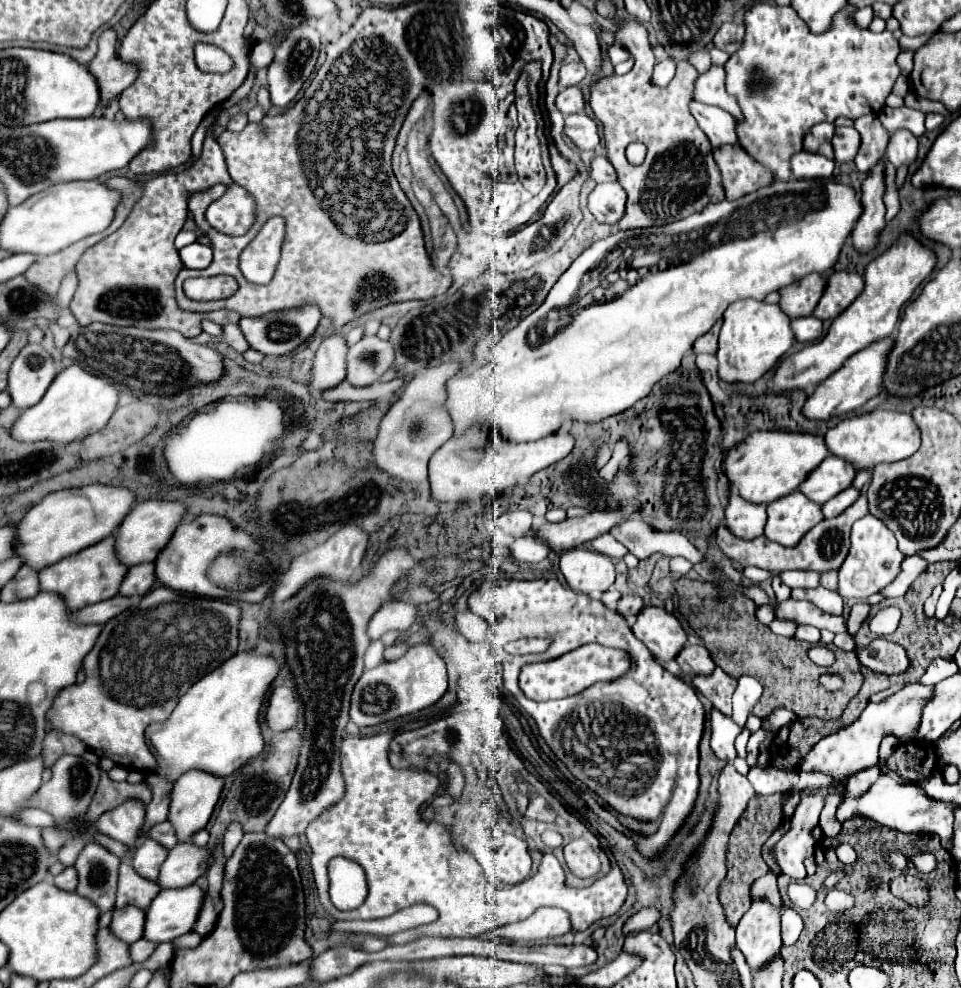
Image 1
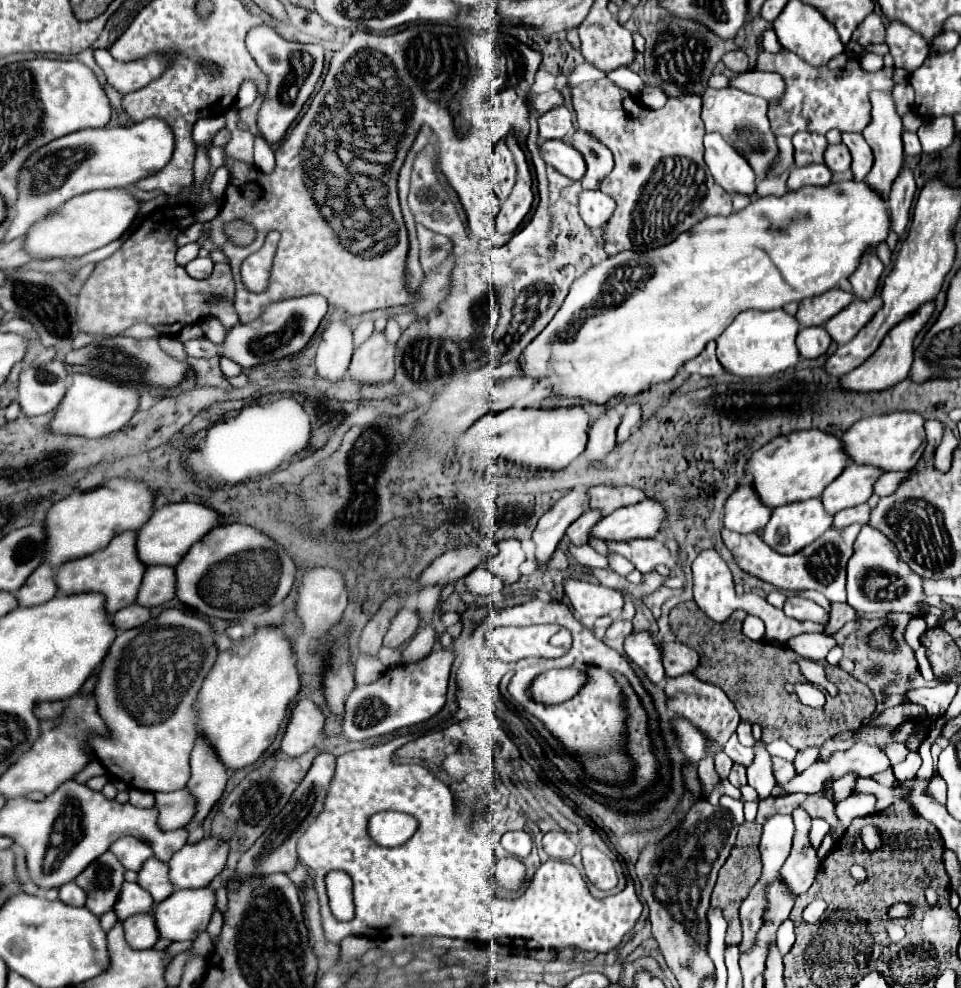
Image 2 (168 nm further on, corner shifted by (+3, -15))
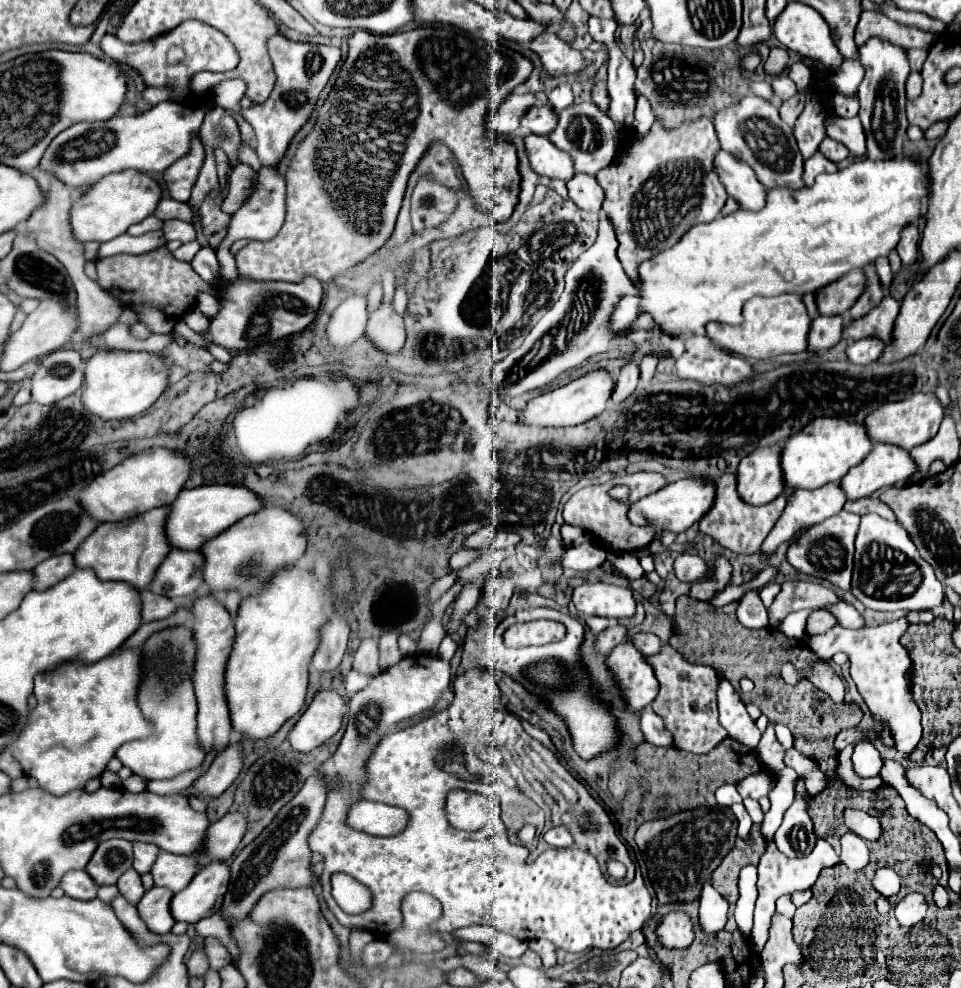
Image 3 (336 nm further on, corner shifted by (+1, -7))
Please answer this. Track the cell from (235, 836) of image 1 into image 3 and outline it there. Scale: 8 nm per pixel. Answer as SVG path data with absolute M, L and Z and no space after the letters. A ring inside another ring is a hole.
M217 912L217 914L213 914L213 916L209 916L209 918L205 918L205 920L201 920L199 924L195 924L195 928L197 928L197 934L199 936L203 936L203 938L207 938L207 936L213 936L213 938L217 938L217 940L221 940L221 944L225 944L225 948L229 950L229 954L231 954L231 958L233 958L233 966L237 968L237 958L239 958L239 946L235 944L235 940L231 938L231 934L229 934L229 928L227 928L227 922L225 922L225 918Z

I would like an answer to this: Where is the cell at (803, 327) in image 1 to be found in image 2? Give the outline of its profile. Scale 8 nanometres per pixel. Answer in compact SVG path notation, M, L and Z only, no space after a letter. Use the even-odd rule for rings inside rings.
M823 326L801 328L797 334L797 348L801 358L817 358L827 352L829 344L831 344L831 336L825 332Z

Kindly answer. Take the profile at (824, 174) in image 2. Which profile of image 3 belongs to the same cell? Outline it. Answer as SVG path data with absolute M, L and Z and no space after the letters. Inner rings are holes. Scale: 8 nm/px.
M815 152L809 160L805 160L805 172L803 172L803 180L807 186L811 186L815 182L815 178L821 174L821 172L835 172L837 166L835 162L827 160L821 152Z

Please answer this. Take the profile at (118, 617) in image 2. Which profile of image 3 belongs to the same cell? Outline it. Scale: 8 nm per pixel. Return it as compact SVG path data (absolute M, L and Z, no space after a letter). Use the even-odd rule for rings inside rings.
M143 590L141 598L143 598L143 622L163 620L177 610L177 602L167 596L157 596L149 590Z

